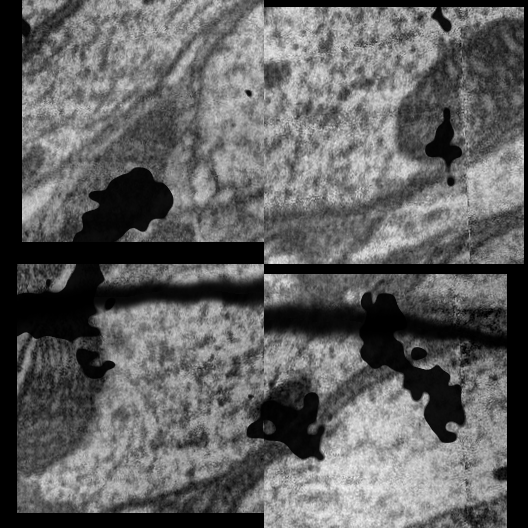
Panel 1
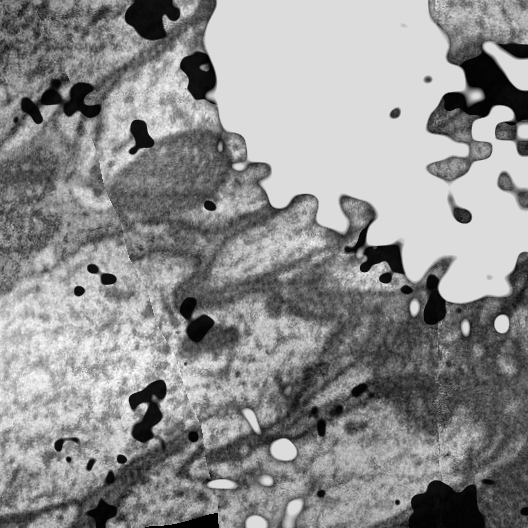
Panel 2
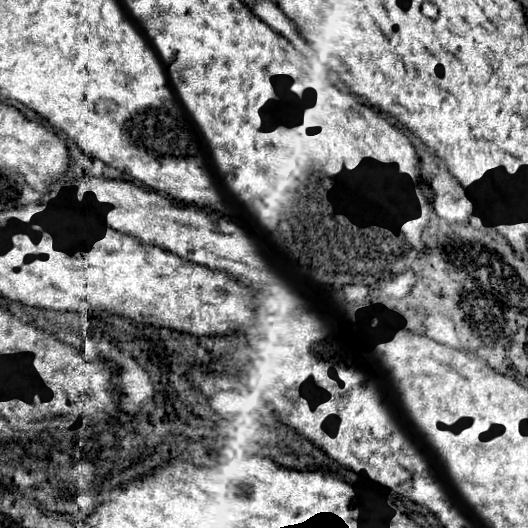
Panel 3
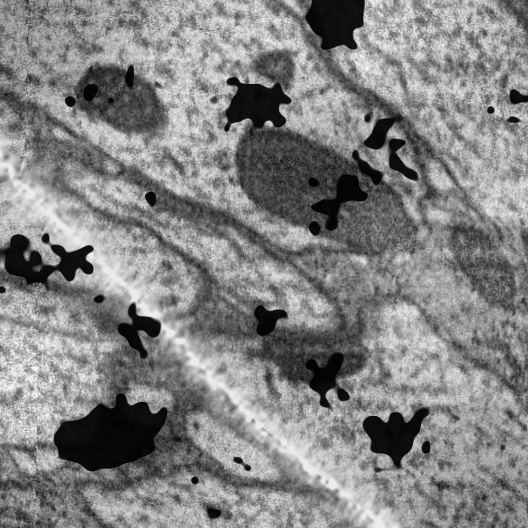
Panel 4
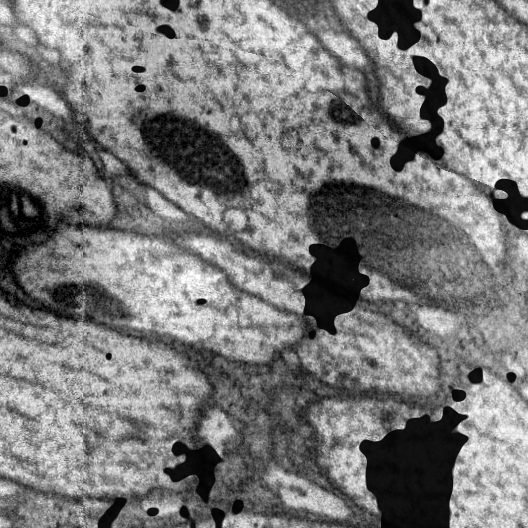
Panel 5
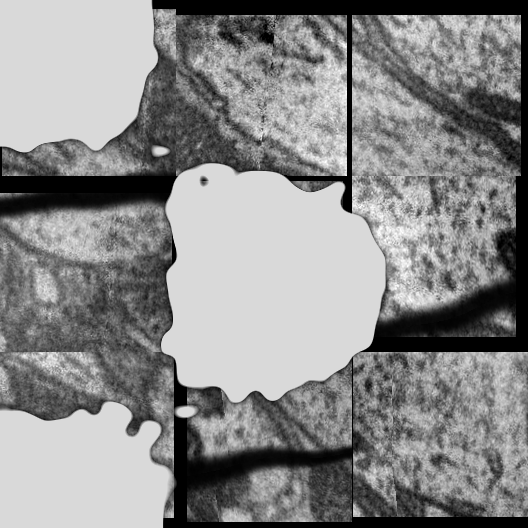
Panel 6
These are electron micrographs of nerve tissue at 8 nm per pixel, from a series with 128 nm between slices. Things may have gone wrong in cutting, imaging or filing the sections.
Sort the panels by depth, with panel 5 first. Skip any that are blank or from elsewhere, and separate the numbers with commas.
5, 4, 3, 2, 6, 1

